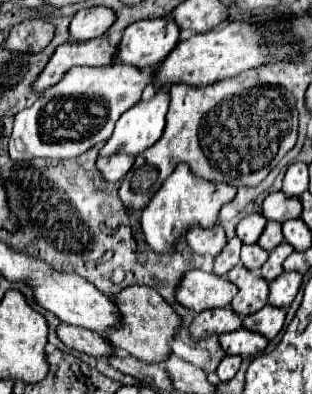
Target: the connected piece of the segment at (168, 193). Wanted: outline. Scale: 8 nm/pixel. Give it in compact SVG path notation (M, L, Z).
M177 165L177 169L171 173L169 179L161 185L161 189L153 195L149 205L143 209L141 227L147 245L155 253L169 253L169 249L175 249L177 239L183 235L185 229L189 229L193 223L201 223L203 227L213 227L217 221L217 213L221 205L229 203L237 193L237 187L225 185L225 183L213 183L197 177L191 173L189 165Z

